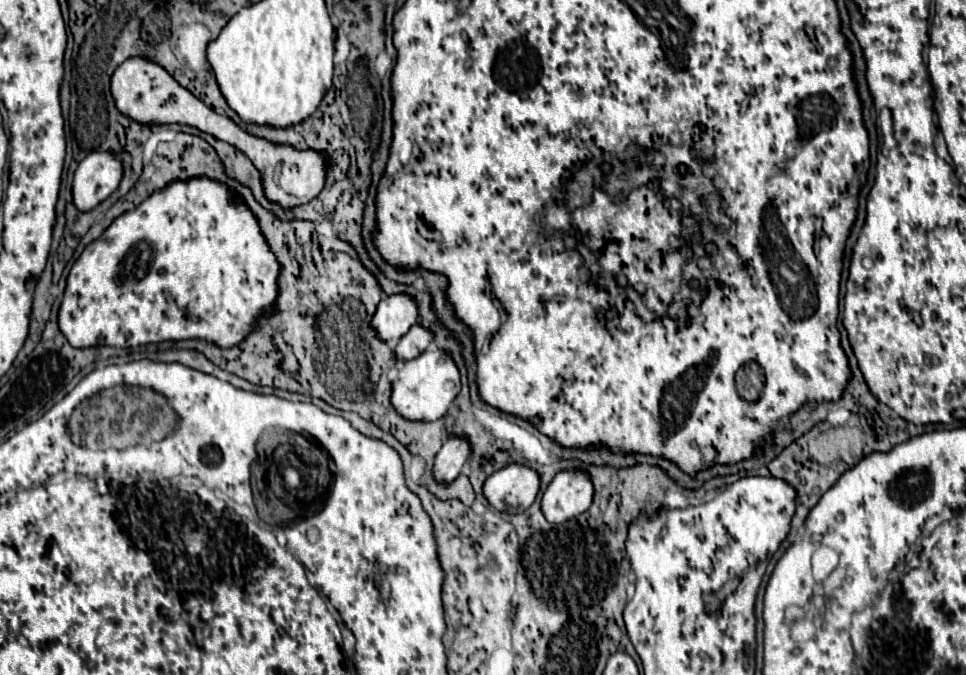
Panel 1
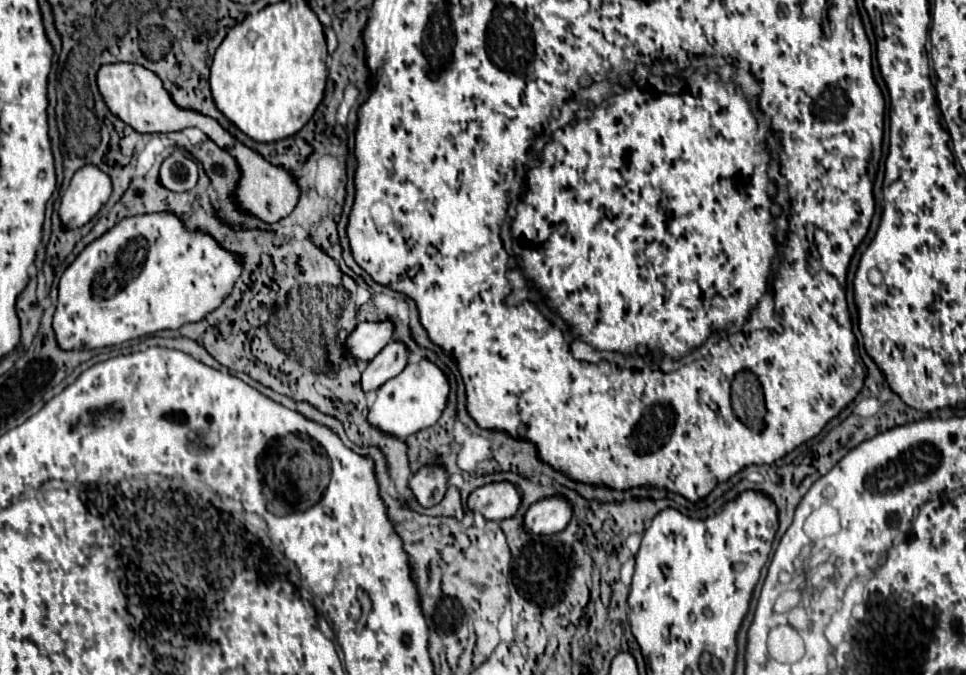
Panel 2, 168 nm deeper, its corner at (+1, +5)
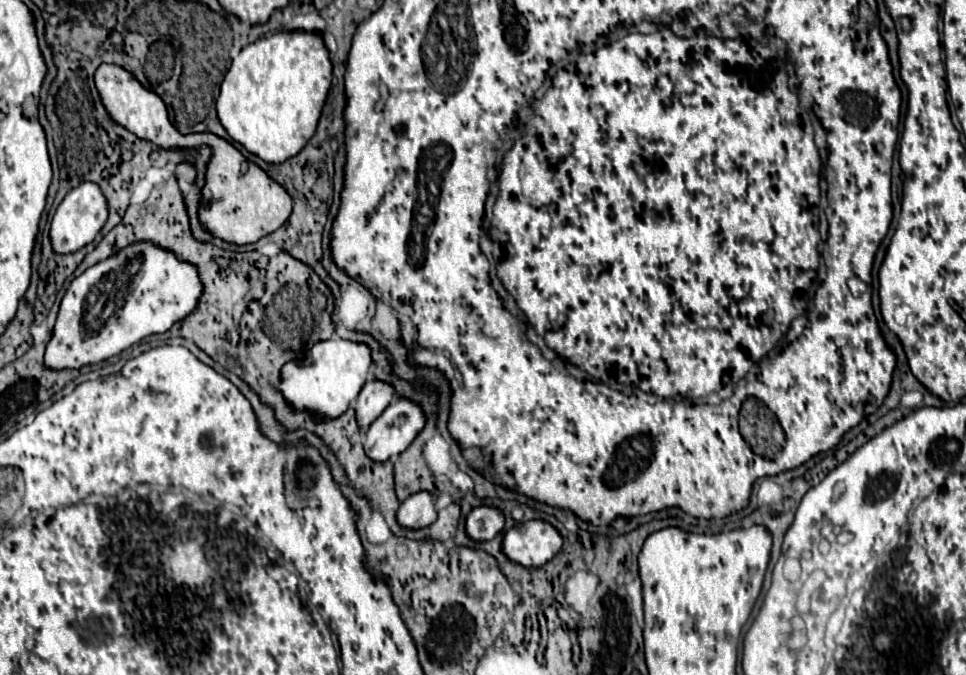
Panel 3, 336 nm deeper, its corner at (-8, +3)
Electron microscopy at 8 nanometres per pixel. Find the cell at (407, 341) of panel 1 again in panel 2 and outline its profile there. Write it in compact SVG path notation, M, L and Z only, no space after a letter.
M391 340L373 360L369 360L363 368L361 374L361 386L365 392L375 390L377 386L385 384L389 378L397 376L409 360L411 350L407 348L405 342L399 340Z

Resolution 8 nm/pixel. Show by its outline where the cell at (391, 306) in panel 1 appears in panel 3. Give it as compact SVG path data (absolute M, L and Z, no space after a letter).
M332 336L328 340L316 342L300 360L288 360L280 368L278 390L294 410L312 412L316 424L330 422L340 418L356 400L360 388L368 378L370 366L372 358L366 344L356 344Z

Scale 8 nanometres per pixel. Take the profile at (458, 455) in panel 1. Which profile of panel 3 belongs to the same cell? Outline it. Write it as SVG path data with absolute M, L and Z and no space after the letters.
M418 492L406 498L398 512L396 520L400 526L408 530L420 530L430 526L436 520L436 510L434 510L434 498L428 492Z

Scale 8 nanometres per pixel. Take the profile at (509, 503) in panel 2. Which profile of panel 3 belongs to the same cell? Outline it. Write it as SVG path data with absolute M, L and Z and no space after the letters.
M480 506L474 508L466 518L466 534L474 542L492 540L496 534L502 532L502 528L504 528L504 516L496 508Z

